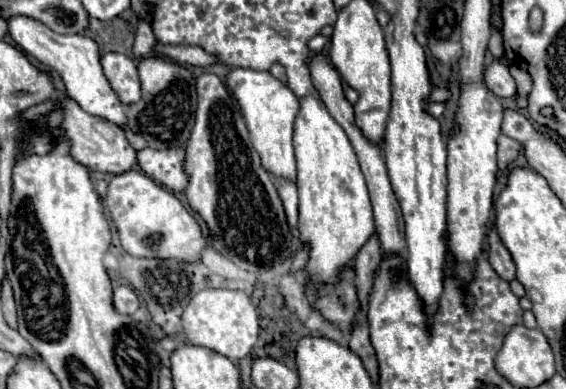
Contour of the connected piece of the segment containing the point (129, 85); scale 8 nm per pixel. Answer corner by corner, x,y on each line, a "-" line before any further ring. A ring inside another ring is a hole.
106,53
102,57
102,69
110,87
124,105
140,99
140,81
134,59
122,53

